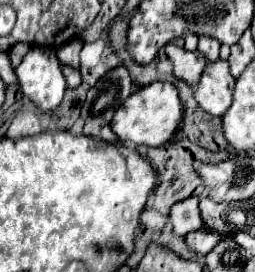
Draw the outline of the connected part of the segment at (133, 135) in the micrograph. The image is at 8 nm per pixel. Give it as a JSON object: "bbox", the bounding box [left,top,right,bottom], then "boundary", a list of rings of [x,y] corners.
{"bbox":[110,81,182,147],"boundary":[[[156,81],[146,87],[140,87],[136,93],[132,93],[114,111],[110,127],[116,133],[116,137],[126,145],[134,143],[134,145],[160,147],[174,137],[180,119],[182,119],[182,103],[180,103],[176,87],[168,81]]]}

